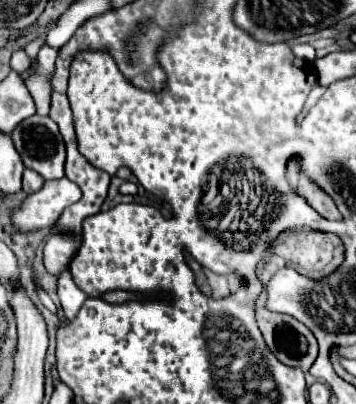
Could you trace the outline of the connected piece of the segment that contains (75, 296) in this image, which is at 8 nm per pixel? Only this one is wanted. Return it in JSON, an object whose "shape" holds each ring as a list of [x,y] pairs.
{"shape":[[[65,270],[58,277],[57,295],[61,300],[65,318],[73,320],[73,316],[77,316],[81,304],[87,300],[87,294],[74,283],[69,270]]]}

